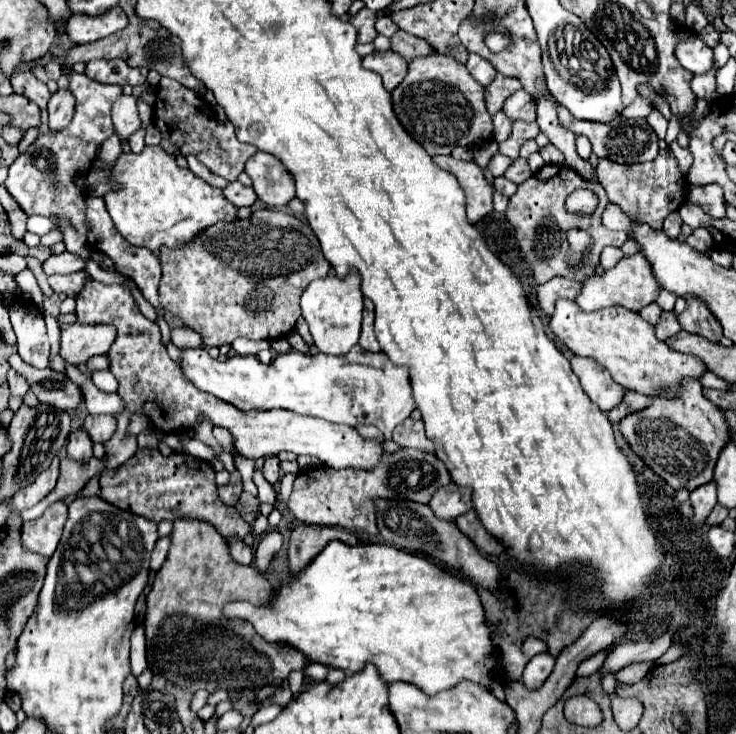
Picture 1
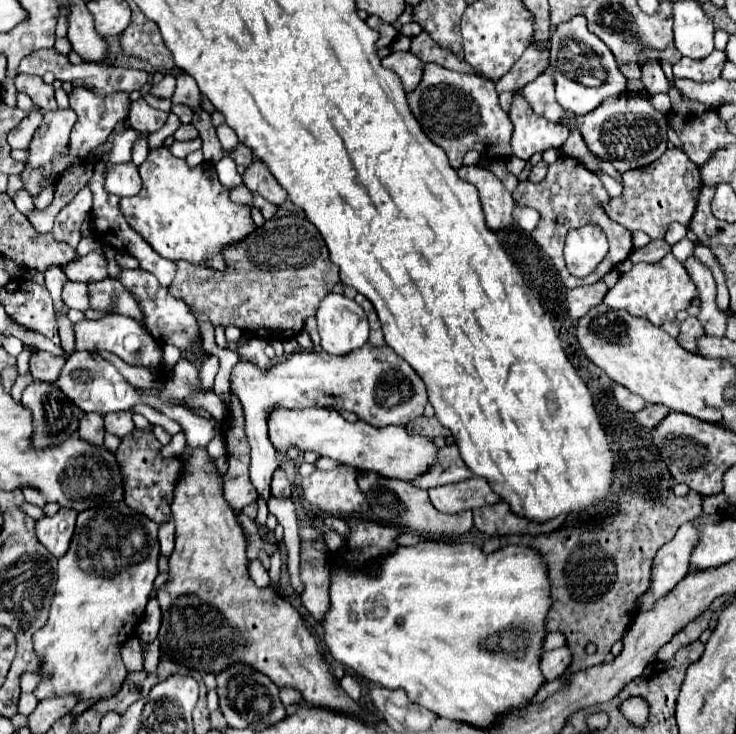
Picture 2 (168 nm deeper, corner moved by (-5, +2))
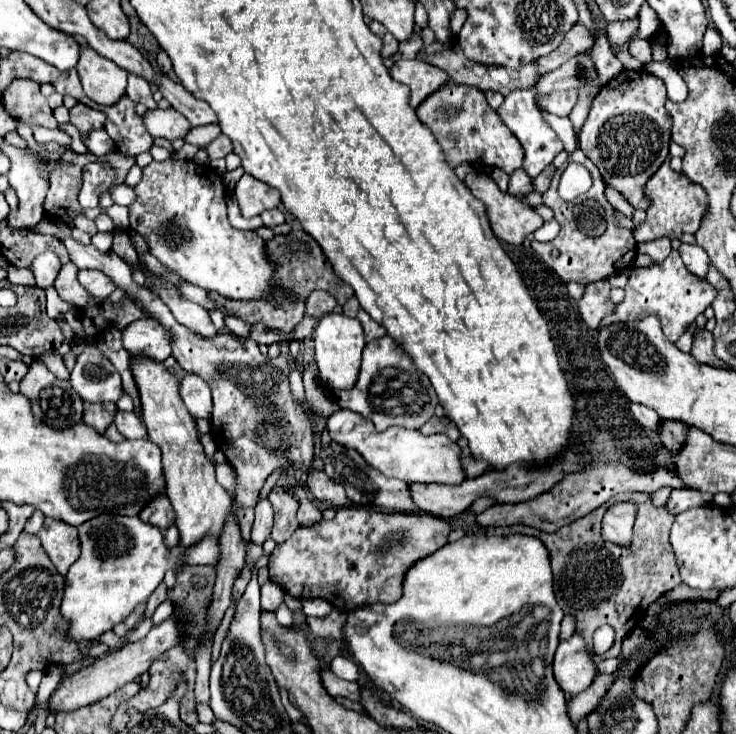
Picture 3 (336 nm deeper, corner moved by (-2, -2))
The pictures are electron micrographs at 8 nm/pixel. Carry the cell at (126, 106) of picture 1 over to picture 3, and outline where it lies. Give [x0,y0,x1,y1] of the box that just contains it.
[141,107,191,141]

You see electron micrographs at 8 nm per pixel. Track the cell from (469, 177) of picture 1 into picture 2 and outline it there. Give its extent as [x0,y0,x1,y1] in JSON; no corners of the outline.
[458,165,516,231]

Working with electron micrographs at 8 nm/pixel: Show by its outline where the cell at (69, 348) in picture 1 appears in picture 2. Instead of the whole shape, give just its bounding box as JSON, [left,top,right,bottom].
[74,315,162,367]

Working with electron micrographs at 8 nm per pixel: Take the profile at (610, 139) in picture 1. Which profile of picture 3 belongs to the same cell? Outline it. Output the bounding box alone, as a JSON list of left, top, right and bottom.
[579,71,671,209]

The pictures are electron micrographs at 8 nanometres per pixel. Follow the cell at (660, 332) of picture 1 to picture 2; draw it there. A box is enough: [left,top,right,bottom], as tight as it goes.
[678,317,706,353]

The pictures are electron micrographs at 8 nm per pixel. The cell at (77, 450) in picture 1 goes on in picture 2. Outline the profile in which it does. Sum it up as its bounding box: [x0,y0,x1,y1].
[78,413,104,445]

